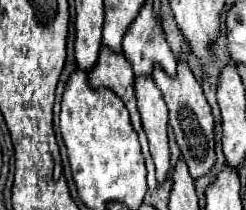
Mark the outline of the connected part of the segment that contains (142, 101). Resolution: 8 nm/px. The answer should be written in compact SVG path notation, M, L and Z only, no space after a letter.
M143 76L135 80L137 90L137 108L141 112L143 128L149 140L151 156L157 168L157 184L163 184L169 174L169 140L167 140L167 106L161 92L155 88L151 76Z

